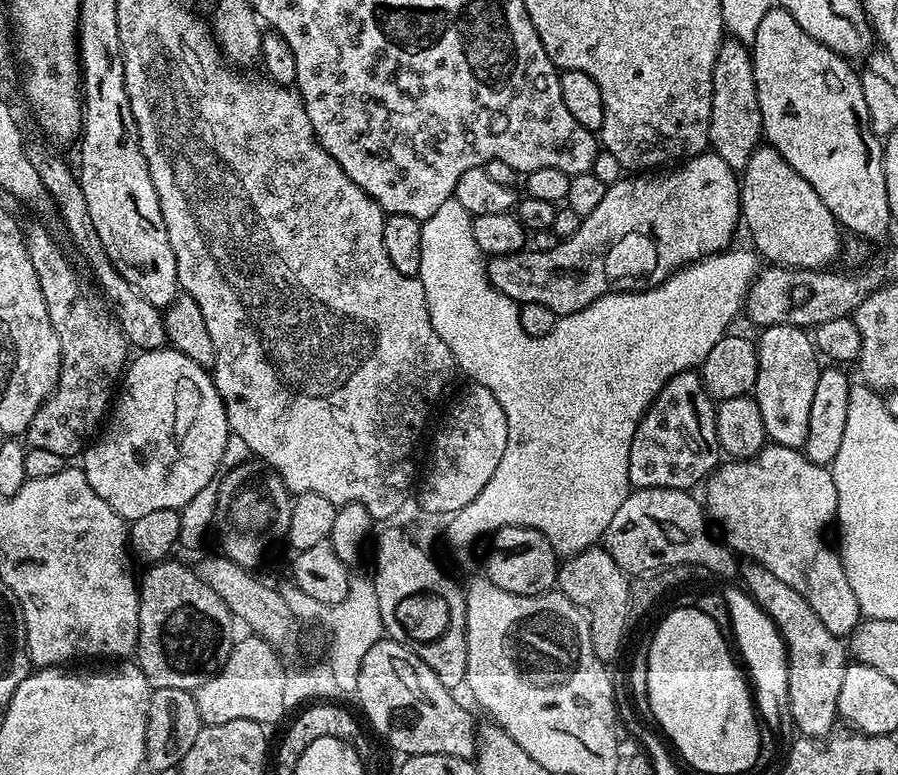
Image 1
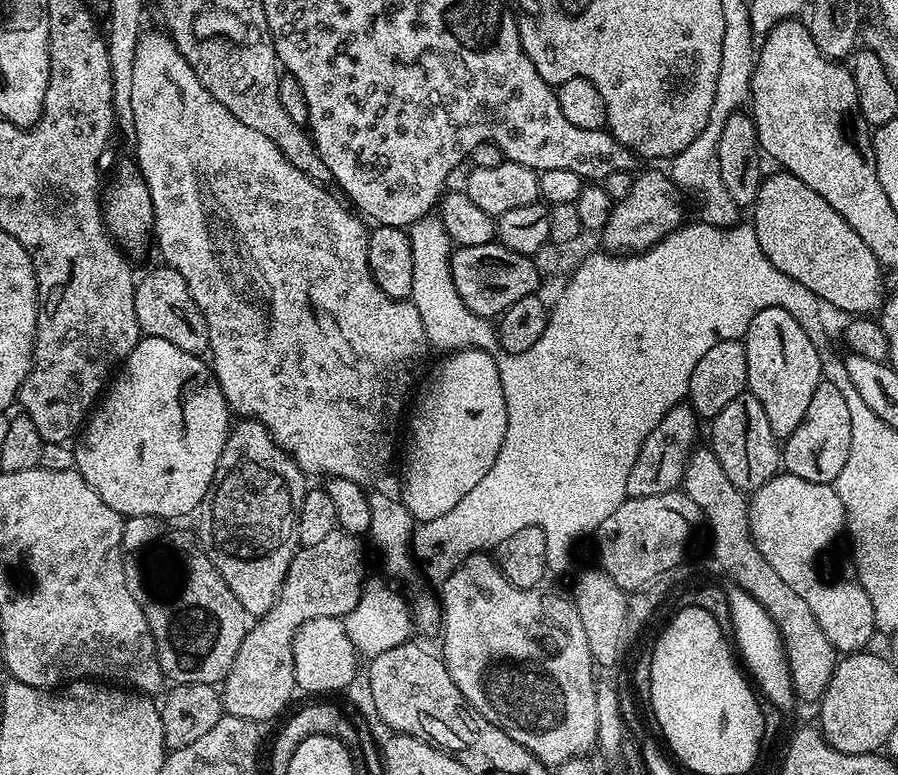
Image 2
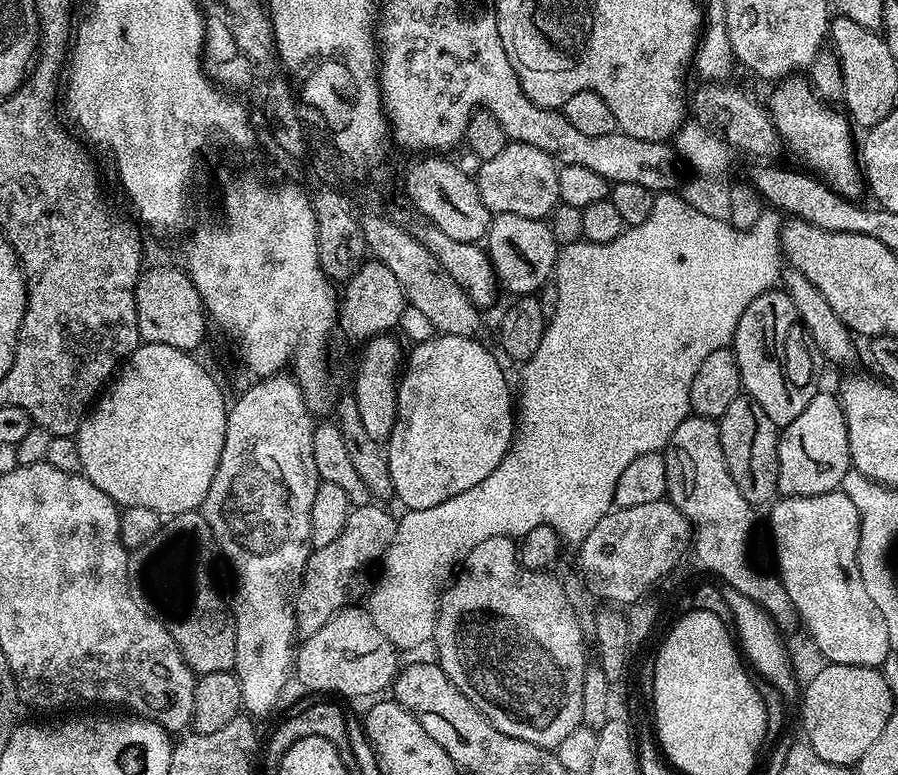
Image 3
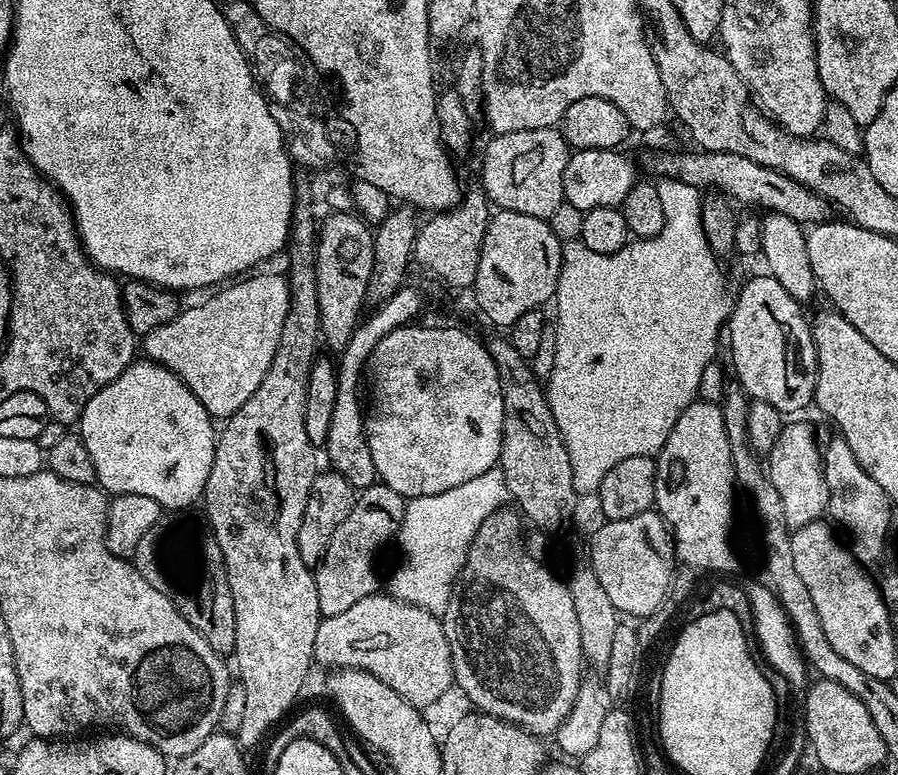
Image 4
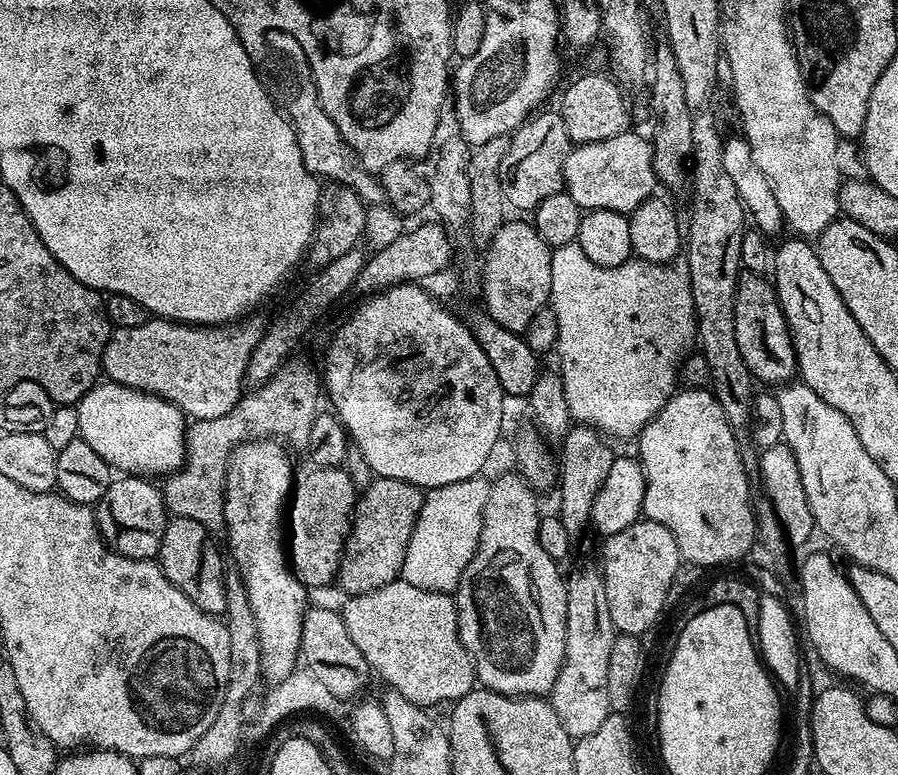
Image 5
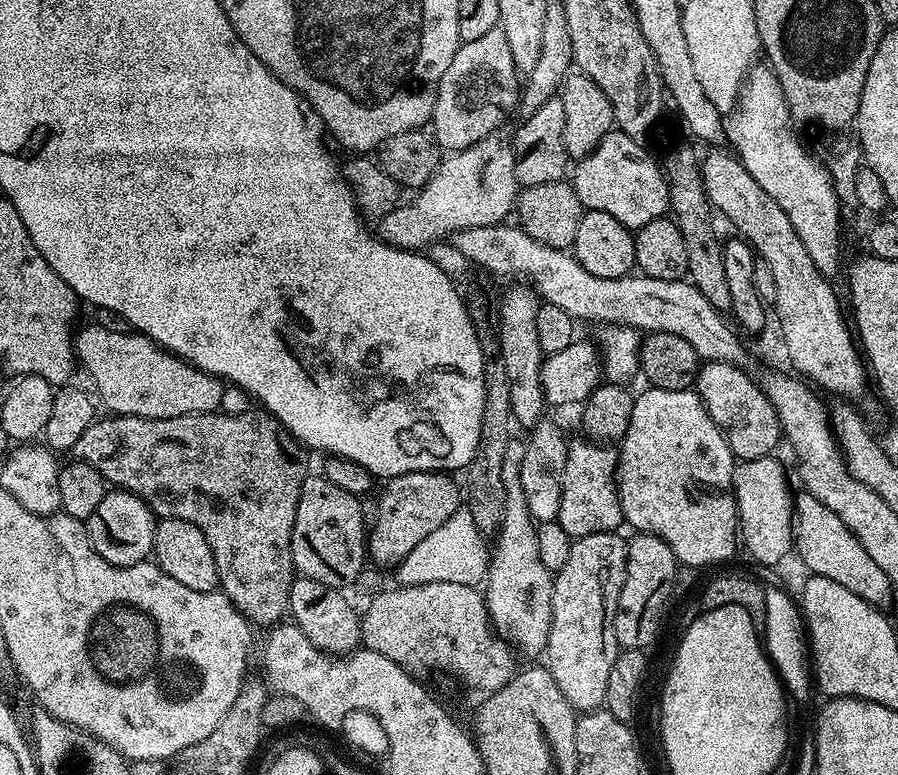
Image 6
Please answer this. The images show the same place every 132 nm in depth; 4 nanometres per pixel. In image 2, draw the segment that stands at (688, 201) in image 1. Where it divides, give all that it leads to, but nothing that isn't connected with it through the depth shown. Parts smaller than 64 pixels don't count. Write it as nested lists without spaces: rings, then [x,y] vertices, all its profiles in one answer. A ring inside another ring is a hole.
[[[667,171],[644,172],[641,176],[637,175],[630,186],[630,194],[626,194],[626,198],[613,203],[610,222],[606,222],[602,233],[602,239],[604,239],[603,251],[613,254],[635,254],[645,252],[658,241],[665,240],[675,228],[679,228],[685,223],[683,198],[685,199],[682,195],[682,189],[672,180]],[[496,240],[482,246],[457,247],[452,253],[450,266],[459,297],[472,313],[487,320],[503,315],[519,299],[537,293],[542,283],[533,257],[518,254]]]

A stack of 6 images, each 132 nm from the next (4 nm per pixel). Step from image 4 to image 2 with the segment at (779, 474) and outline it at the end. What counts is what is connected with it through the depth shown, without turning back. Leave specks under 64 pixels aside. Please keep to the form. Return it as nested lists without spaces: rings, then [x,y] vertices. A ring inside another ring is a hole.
[[[821,379],[810,397],[810,406],[806,406],[806,418],[802,418],[802,422],[798,422],[798,430],[783,441],[782,464],[787,472],[806,478],[806,482],[832,484],[838,474],[842,474],[846,458],[850,458],[850,413],[838,386]]]

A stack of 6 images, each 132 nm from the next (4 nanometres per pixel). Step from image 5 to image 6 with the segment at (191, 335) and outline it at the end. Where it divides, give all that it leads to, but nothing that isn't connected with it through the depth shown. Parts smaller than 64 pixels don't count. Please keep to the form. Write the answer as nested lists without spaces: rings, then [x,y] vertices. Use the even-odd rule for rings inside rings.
[[[89,322],[84,329],[74,336],[74,351],[79,367],[88,371],[92,384],[96,387],[95,395],[100,395],[99,403],[108,407],[109,413],[117,416],[137,416],[138,418],[178,418],[215,412],[222,402],[225,385],[220,377],[211,376],[202,370],[192,367],[173,352],[167,352],[159,344],[155,344],[148,336],[141,336],[132,330],[126,334],[114,334],[114,330],[106,330],[101,324]]]

